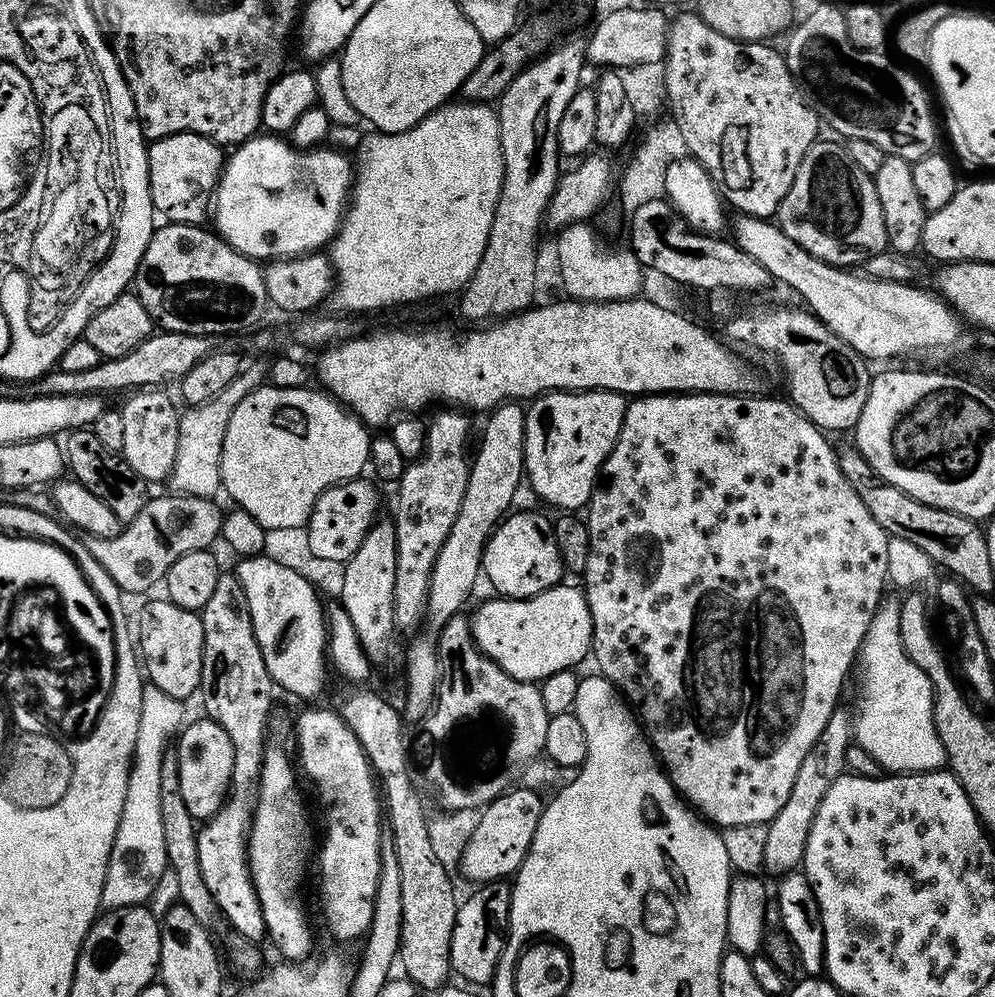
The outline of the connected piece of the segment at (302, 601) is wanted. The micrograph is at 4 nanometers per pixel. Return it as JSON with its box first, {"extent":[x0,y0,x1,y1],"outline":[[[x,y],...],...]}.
{"extent":[234,555,328,702],"outline":[[[266,555],[246,556],[239,561],[240,565],[234,568],[236,577],[242,582],[242,586],[246,590],[246,606],[250,606],[250,622],[254,626],[254,638],[258,642],[258,650],[262,650],[262,662],[266,662],[266,670],[270,674],[273,685],[277,689],[285,688],[292,696],[301,696],[302,699],[308,700],[304,702],[312,702],[316,695],[324,688],[324,656],[326,660],[326,649],[328,647],[328,626],[326,623],[326,608],[322,603],[320,605],[321,597],[318,595],[316,588],[314,588],[310,581],[302,576],[302,574],[295,573],[287,566],[282,566],[281,563],[271,561]]]}

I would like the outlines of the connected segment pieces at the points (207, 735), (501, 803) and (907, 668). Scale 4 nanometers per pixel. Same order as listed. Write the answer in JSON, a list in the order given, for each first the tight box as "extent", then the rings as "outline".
[{"extent":[174,718,234,822],"outline":[[[201,718],[193,724],[188,722],[183,725],[174,751],[178,758],[178,782],[182,799],[186,801],[186,810],[190,810],[192,819],[197,822],[210,819],[224,805],[232,787],[234,742],[230,742],[230,734],[226,734],[218,722]]]},{"extent":[459,786,545,885],"outline":[[[516,786],[483,809],[481,821],[466,842],[459,862],[459,871],[464,871],[466,879],[476,880],[475,883],[481,885],[490,880],[511,877],[520,869],[530,850],[534,830],[538,830],[540,815],[544,812],[545,801],[540,800],[540,796],[539,791]]]},{"extent":[854,599,946,774],"outline":[[[885,599],[880,609],[874,614],[864,642],[858,653],[860,668],[860,701],[854,710],[854,740],[872,760],[881,764],[881,769],[892,774],[909,772],[935,772],[946,764],[944,747],[936,733],[934,722],[934,702],[932,701],[932,683],[930,678],[908,656],[900,637],[901,601]]]}]

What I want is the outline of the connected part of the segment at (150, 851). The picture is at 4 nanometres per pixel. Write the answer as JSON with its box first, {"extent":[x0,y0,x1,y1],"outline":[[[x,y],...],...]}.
{"extent":[100,683,185,909],"outline":[[[145,683],[142,710],[138,714],[138,738],[126,782],[126,802],[122,802],[122,814],[118,818],[118,830],[114,834],[100,895],[100,903],[105,909],[143,905],[159,886],[164,872],[166,876],[169,871],[166,837],[162,834],[162,758],[185,723],[184,707],[185,701],[170,698],[170,694],[158,690],[158,686]]]}

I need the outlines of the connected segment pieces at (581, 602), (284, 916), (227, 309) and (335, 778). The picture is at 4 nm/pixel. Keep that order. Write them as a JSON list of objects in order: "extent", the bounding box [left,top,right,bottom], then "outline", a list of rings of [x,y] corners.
[{"extent":[473,582,592,682],"outline":[[[561,582],[555,588],[532,596],[529,600],[509,600],[492,598],[476,612],[473,617],[473,638],[480,652],[487,655],[499,667],[520,681],[539,682],[550,674],[567,668],[575,669],[576,663],[589,655],[592,647],[592,619],[588,603],[579,587],[571,588],[568,582]]]},{"extent":[248,747,314,962],"outline":[[[269,747],[264,753],[256,789],[256,812],[248,832],[248,869],[270,940],[272,936],[285,961],[304,962],[312,952],[312,928],[308,925],[308,912],[304,909],[304,896],[300,891],[304,888],[308,859],[314,856],[314,840],[312,844],[308,808],[296,785],[298,772],[290,756],[289,760],[280,748]]]},{"extent":[134,222,270,335],"outline":[[[171,222],[161,225],[153,231],[150,246],[146,246],[146,254],[142,254],[134,281],[135,294],[142,306],[146,306],[153,321],[165,332],[186,335],[244,334],[255,329],[255,324],[270,312],[263,267],[231,248],[215,231],[208,229],[207,232],[207,227]]]},{"extent":[296,706,382,940],"outline":[[[308,706],[304,713],[296,720],[296,756],[299,771],[306,779],[312,783],[312,788],[316,791],[316,800],[320,803],[320,812],[324,815],[324,841],[318,844],[318,860],[320,856],[320,908],[324,911],[324,924],[337,936],[340,940],[352,940],[355,936],[363,937],[371,926],[371,918],[374,914],[375,892],[378,890],[379,884],[379,836],[380,827],[382,825],[382,796],[378,791],[378,780],[374,775],[372,765],[369,763],[367,754],[360,747],[358,738],[353,734],[351,729],[347,727],[344,721],[338,718],[335,711],[332,712],[328,708],[312,708],[316,706]]]}]

